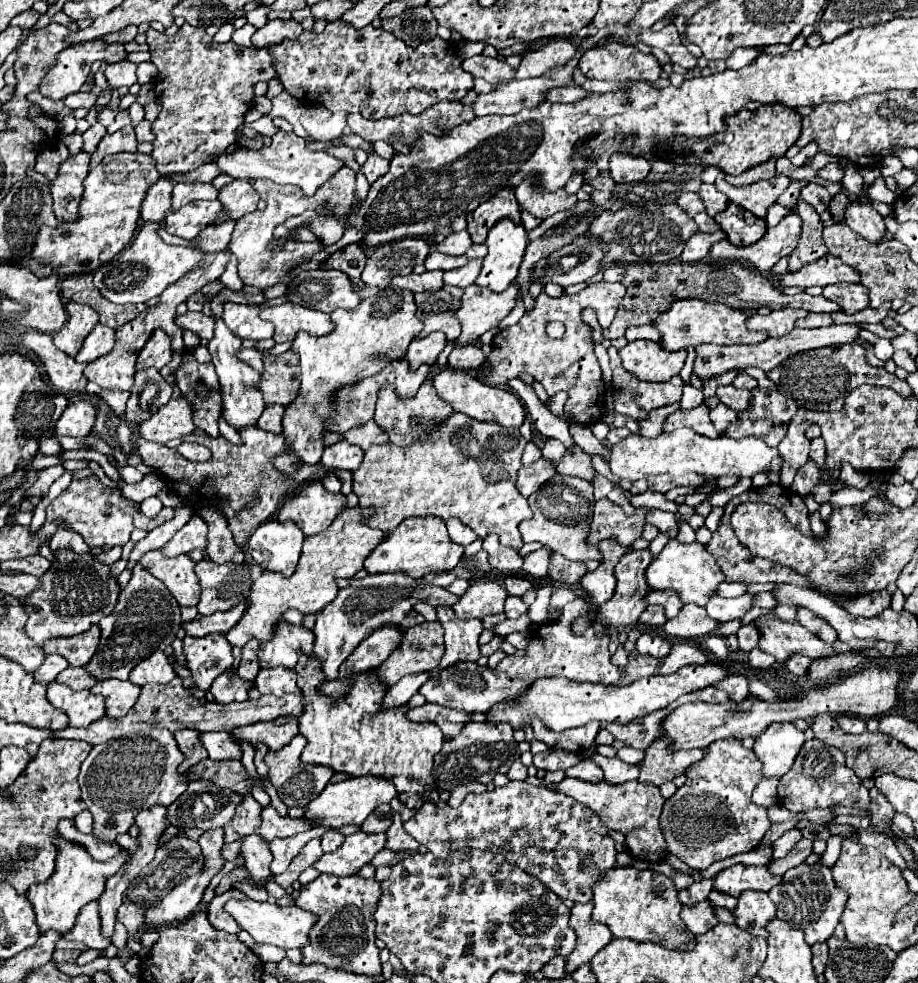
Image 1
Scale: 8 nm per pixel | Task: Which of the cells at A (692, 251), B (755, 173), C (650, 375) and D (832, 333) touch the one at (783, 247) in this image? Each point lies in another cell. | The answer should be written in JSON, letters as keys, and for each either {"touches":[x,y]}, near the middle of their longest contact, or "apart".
{"A":{"touches":[713,245]},"B":"apart","C":"apart","D":"apart"}

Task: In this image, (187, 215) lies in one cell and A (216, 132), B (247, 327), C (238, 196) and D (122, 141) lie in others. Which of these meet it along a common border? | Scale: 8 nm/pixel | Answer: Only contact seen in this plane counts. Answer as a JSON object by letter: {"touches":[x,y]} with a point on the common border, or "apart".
{"A":"apart","B":"apart","C":{"touches":[220,204]},"D":"apart"}

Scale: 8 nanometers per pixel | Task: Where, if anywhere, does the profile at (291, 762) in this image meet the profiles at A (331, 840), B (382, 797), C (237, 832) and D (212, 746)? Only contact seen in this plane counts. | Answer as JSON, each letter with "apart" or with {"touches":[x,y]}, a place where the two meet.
{"A":"apart","B":{"touches":[318,795]},"C":"apart","D":"apart"}

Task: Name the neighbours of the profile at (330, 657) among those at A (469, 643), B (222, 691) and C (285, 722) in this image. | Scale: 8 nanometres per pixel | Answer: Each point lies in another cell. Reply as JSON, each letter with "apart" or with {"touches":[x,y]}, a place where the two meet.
{"A":{"touches":[444,607]},"B":"apart","C":"apart"}

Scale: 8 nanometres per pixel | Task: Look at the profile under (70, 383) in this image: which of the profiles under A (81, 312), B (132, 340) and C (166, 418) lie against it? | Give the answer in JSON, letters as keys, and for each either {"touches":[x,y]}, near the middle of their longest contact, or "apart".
{"A":{"touches":[60,349]},"B":{"touches":[84,374]},"C":"apart"}

